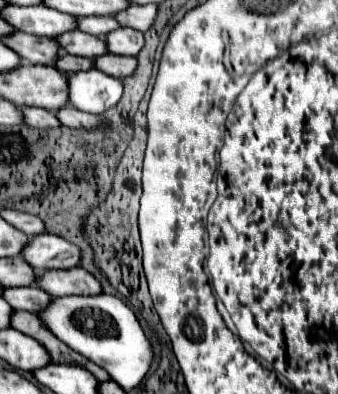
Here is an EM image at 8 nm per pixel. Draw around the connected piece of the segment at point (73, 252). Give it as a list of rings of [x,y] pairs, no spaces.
[[[40,234],[32,238],[22,256],[38,272],[70,270],[80,264],[80,248],[54,234]]]

